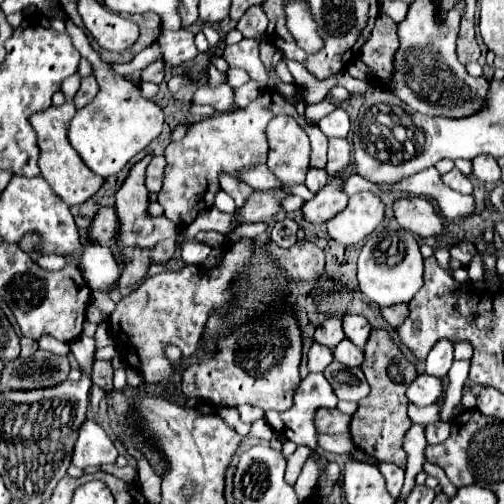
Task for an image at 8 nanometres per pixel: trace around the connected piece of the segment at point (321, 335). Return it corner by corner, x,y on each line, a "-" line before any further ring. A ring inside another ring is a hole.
329,318
315,330
315,342
325,344
327,348
335,348
343,338
345,334
343,334
339,318

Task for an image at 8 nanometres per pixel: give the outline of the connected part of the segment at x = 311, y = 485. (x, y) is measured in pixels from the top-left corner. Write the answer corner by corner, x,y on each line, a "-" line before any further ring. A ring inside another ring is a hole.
307,460
307,464
303,466
301,476
295,482
295,492
297,492
297,496
299,496
301,502
307,500
309,496
313,496
315,486
317,486
317,476
319,476
319,472
317,472
315,462
313,460

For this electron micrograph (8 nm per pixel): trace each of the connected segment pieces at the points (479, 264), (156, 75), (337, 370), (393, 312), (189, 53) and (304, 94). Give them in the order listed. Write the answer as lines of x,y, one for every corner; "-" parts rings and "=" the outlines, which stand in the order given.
480,256
473,258
468,267
468,274
472,282
481,281
483,279
483,261
481,260
=
157,60
153,62
151,66
147,66
143,72
141,72
141,82
155,82
155,84
161,84
163,82
163,76
165,76
165,70
163,70
163,60
=
333,360
325,368
325,378
333,386
335,394
339,400
349,400
349,402
359,402
369,394
369,384
361,372
361,368
349,368
337,360
=
395,304
393,308
381,308
381,314
393,328
397,328
407,318
409,308
407,308
407,304
=
163,30
159,36
161,48
163,48
163,60
169,62
171,66
185,64
197,56
197,48
193,42
195,34
191,30
=
283,58
289,66
289,72
293,74
295,78
295,90
297,90
297,96
307,102
307,104
315,104
315,102
321,102
329,92
331,88
337,86
337,78
331,76
329,80
325,82
319,82
315,76
311,76
309,72
305,72
305,68
297,62
291,62
287,58

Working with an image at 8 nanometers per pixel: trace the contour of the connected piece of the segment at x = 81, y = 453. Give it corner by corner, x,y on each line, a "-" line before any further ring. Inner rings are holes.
85,420
77,432
77,444
73,448
71,464
85,468
85,466
99,466
99,464
115,464
117,448
113,440
105,434
105,430
95,420

